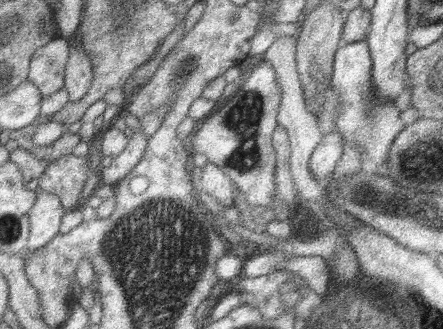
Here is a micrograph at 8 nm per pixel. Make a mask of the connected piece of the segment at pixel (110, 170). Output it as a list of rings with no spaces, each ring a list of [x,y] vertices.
[[[123,108],[119,116],[127,122],[127,128],[133,130],[133,136],[129,138],[125,150],[119,156],[115,156],[113,162],[107,168],[101,168],[101,174],[99,174],[101,182],[99,184],[115,186],[119,180],[123,180],[139,164],[139,160],[145,154],[147,142],[149,142],[149,138],[143,134],[143,128],[139,124],[139,118],[135,118],[127,108]]]

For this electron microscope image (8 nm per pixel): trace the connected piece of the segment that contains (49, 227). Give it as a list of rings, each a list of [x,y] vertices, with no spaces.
[[[37,190],[37,200],[29,210],[29,240],[25,252],[33,252],[49,244],[59,232],[59,222],[65,214],[65,208],[61,206],[61,200],[51,192]]]

